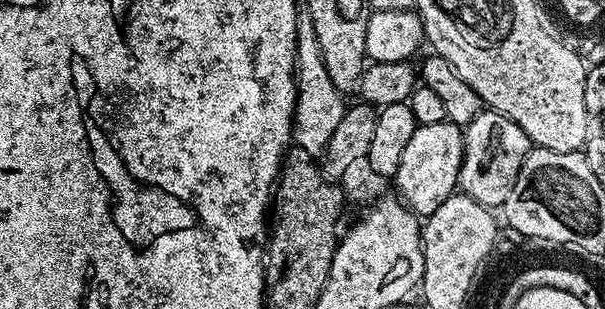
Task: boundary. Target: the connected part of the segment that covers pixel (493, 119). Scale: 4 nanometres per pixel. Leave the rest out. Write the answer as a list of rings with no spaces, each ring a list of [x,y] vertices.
[[[482,109],[463,130],[463,149],[457,172],[460,193],[490,208],[504,207],[530,149],[527,132],[523,132],[515,120],[503,116],[497,110]]]

